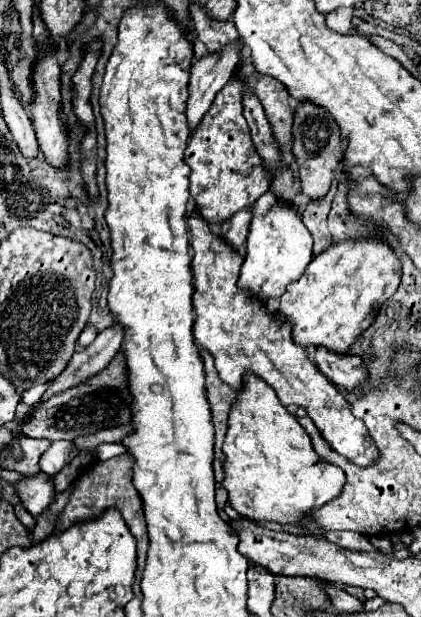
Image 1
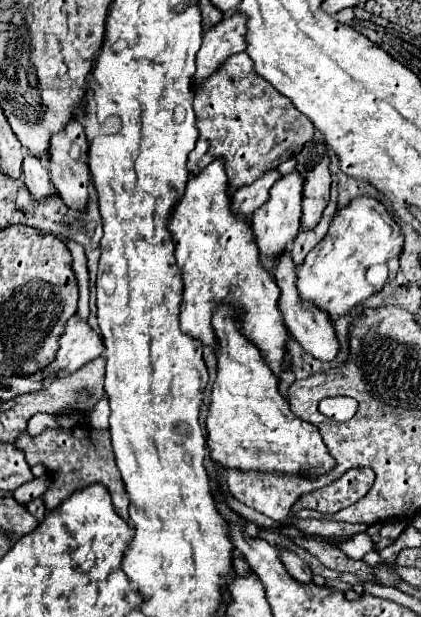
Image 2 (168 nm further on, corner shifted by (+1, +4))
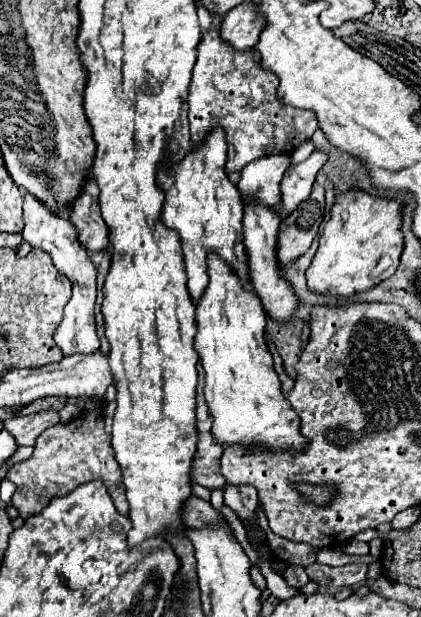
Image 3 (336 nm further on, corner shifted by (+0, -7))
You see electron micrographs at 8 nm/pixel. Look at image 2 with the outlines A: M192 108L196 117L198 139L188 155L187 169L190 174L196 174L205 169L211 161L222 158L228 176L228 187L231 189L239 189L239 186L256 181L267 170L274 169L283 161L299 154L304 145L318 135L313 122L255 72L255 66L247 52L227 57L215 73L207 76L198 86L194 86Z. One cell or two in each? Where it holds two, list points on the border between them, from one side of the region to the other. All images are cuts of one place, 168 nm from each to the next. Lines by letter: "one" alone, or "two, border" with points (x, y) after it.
A: one

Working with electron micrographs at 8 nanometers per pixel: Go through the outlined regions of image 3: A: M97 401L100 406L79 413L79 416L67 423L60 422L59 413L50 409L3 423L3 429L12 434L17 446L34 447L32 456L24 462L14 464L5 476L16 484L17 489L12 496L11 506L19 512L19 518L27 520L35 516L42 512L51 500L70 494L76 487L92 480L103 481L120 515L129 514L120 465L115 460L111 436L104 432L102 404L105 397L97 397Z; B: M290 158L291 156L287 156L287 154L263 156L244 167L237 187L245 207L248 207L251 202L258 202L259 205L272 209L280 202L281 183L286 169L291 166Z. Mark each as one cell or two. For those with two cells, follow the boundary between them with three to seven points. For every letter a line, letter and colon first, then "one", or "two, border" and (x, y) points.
A: two, border (59, 422), (48, 427), (35, 440), (34, 446)
B: one

